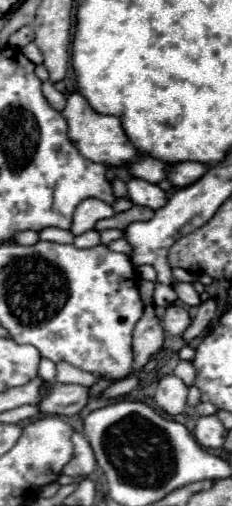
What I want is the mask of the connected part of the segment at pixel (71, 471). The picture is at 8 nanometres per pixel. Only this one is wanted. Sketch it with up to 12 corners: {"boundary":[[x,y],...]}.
{"boundary":[[82,433],[72,435],[74,457],[64,473],[88,477],[96,467],[92,447]]}

